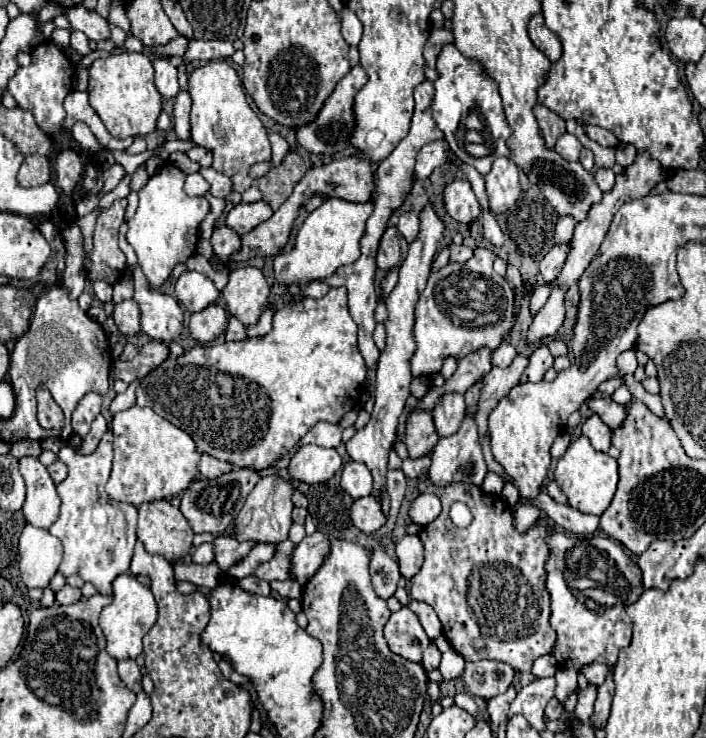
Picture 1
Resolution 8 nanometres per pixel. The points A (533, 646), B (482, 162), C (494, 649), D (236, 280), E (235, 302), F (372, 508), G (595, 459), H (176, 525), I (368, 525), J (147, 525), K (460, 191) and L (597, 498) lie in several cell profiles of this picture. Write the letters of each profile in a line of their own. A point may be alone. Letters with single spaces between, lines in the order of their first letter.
A C
B
D E
F I
G L
H J
K

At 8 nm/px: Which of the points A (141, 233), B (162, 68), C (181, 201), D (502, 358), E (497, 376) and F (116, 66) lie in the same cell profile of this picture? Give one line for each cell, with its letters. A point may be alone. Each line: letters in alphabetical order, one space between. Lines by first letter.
A C
B
D
E
F

